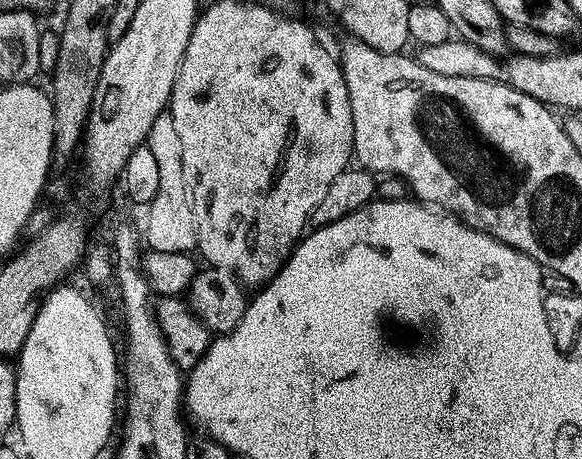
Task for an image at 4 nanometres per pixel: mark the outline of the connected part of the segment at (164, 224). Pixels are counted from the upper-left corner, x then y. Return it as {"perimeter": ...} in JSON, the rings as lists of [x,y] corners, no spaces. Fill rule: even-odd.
{"perimeter":[[[169,110],[162,111],[152,123],[144,146],[152,150],[160,174],[160,182],[156,185],[156,198],[152,198],[145,209],[145,212],[147,211],[146,230],[144,228],[145,247],[164,250],[168,254],[193,253],[198,243],[196,222],[192,218],[192,206],[188,202],[188,190],[184,186],[184,150],[180,146],[180,137],[176,134],[176,125],[172,123],[172,114]]]}

